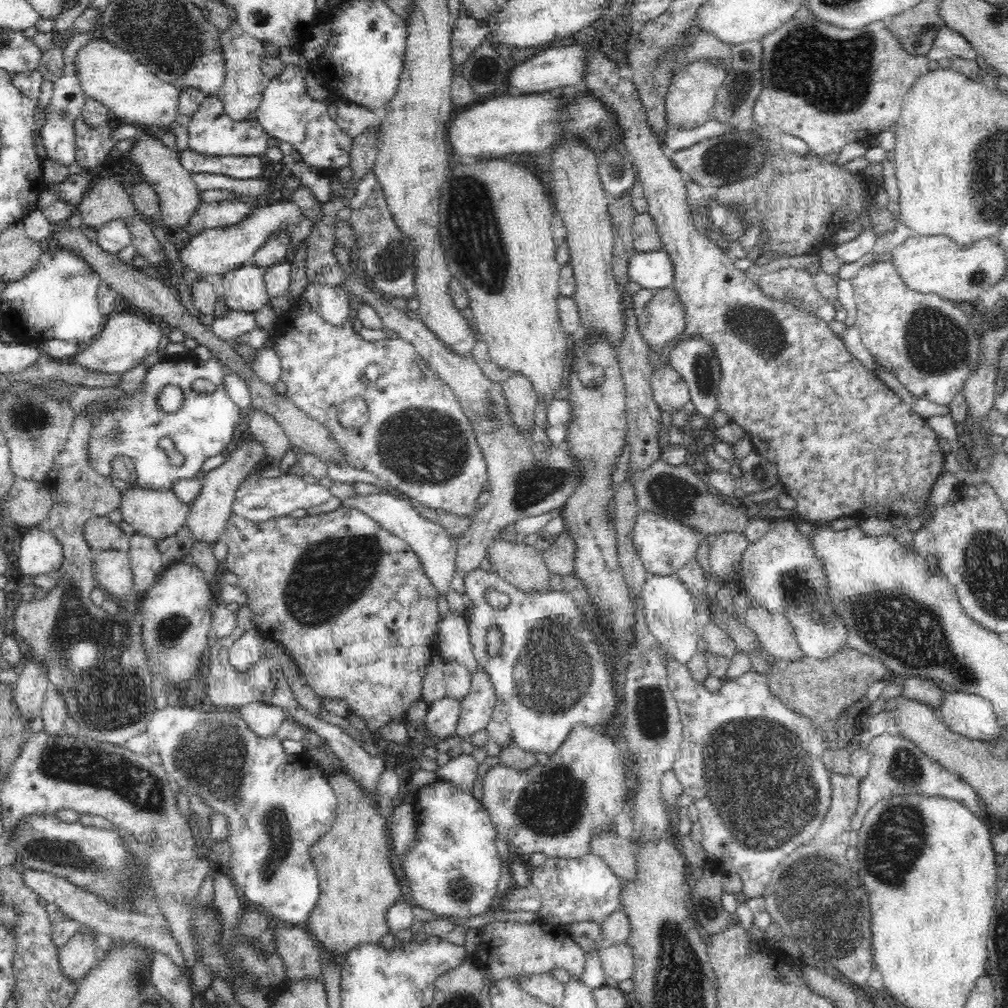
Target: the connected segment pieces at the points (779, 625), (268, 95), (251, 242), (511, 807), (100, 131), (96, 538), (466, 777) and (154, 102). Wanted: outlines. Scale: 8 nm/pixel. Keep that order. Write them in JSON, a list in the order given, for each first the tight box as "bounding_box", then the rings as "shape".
[{"bounding_box":[745,605,804,662],"shape":[[[750,605],[746,611],[745,624],[758,637],[765,655],[775,660],[794,662],[804,655],[791,623],[782,614],[771,614],[763,606]]]},{"bounding_box":[256,66,353,169],"shape":[[[285,66],[277,78],[269,80],[256,119],[270,137],[290,143],[293,150],[302,155],[302,162],[308,166],[341,169],[349,165],[353,139],[328,115],[324,101],[314,100],[307,93],[303,66]]]},{"bounding_box":[179,201,304,276],"shape":[[[274,201],[265,206],[254,207],[250,214],[236,224],[203,230],[190,239],[188,246],[179,249],[180,262],[192,270],[193,276],[210,276],[222,274],[238,267],[251,264],[254,253],[266,240],[278,230],[290,230],[292,226],[300,224],[304,213],[293,201]]]},{"bounding_box":[481,724,626,858],"shape":[[[576,724],[572,728],[572,732],[566,737],[566,740],[558,747],[558,750],[549,755],[549,759],[541,766],[539,763],[534,764],[528,770],[515,770],[514,768],[498,765],[490,768],[482,778],[483,797],[481,799],[483,807],[488,812],[490,820],[493,822],[494,828],[500,838],[503,838],[511,847],[513,852],[518,854],[534,854],[534,852],[542,853],[546,858],[580,858],[584,854],[590,854],[590,842],[596,834],[600,834],[600,830],[612,830],[616,827],[616,816],[621,812],[626,812],[626,774],[623,774],[622,753],[618,749],[617,743],[614,742],[610,734],[604,734],[594,726],[584,726]]]},{"bounding_box":[74,116,114,169],"shape":[[[81,116],[74,120],[74,134],[76,142],[75,161],[83,169],[94,168],[108,159],[112,152],[114,140],[110,138],[110,126],[88,128]]]},{"bounding_box":[84,516,129,552],"shape":[[[109,516],[93,517],[86,522],[84,536],[96,552],[104,550],[129,551],[129,535],[109,520]]]},{"bounding_box":[436,753,478,792],"shape":[[[461,753],[444,766],[439,767],[436,775],[444,781],[454,782],[456,786],[461,786],[462,790],[472,792],[476,780],[478,780],[478,766],[472,755]]]},{"bounding_box":[74,36,180,151],"shape":[[[98,36],[80,49],[74,60],[79,86],[88,99],[93,98],[104,104],[119,120],[157,134],[165,146],[178,151],[176,136],[170,128],[179,115],[180,89],[158,79],[148,66],[138,62],[134,54],[122,51],[106,40],[99,40]]]}]

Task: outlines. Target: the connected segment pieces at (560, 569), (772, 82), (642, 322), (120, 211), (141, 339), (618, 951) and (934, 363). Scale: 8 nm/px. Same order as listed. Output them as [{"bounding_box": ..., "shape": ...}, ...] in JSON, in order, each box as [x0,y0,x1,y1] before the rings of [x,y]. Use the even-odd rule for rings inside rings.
[{"bounding_box":[542,530,576,576],"shape":[[[564,530],[554,538],[556,542],[542,554],[551,574],[566,576],[574,572],[576,545],[574,537],[570,535]]]},{"bounding_box":[751,3,929,157],"shape":[[[805,3],[792,19],[788,19],[782,26],[776,28],[774,32],[767,35],[762,40],[762,90],[753,106],[751,123],[761,126],[774,126],[776,131],[784,132],[803,140],[810,147],[810,154],[816,157],[825,157],[831,153],[840,153],[842,149],[850,143],[861,141],[868,142],[873,136],[883,130],[889,130],[892,124],[896,123],[901,113],[903,98],[910,92],[910,86],[914,85],[920,75],[929,71],[929,58],[927,55],[912,55],[902,49],[902,44],[898,43],[898,36],[890,32],[886,27],[886,22],[877,21],[864,25],[862,29],[848,30],[842,27],[834,27],[828,22],[818,22],[814,19],[812,11]]]},{"bounding_box":[637,287,685,349],"shape":[[[671,287],[656,290],[637,316],[637,327],[646,346],[662,349],[675,344],[675,337],[685,330],[685,316],[680,297]]]},{"bounding_box":[77,174,137,229],"shape":[[[117,174],[98,177],[84,192],[77,210],[81,216],[81,226],[96,229],[106,222],[137,212],[130,191],[124,187]]]},{"bounding_box":[70,314,162,374],"shape":[[[112,314],[105,319],[105,325],[100,334],[84,350],[77,352],[70,362],[83,366],[92,372],[107,372],[108,374],[122,374],[140,366],[143,360],[157,350],[158,342],[162,338],[160,324],[148,322],[146,318],[134,314]]]},{"bounding_box":[599,942,634,983],"shape":[[[626,942],[599,950],[605,976],[621,983],[634,975],[633,952]]]},{"bounding_box":[850,261,980,405],"shape":[[[878,261],[862,267],[850,282],[854,289],[856,323],[860,338],[873,360],[896,374],[895,377],[900,384],[916,398],[924,398],[939,405],[949,405],[958,394],[958,390],[963,390],[968,374],[972,374],[974,366],[978,366],[980,360],[980,335],[972,318],[968,318],[957,304],[936,294],[910,290],[891,261]]]}]

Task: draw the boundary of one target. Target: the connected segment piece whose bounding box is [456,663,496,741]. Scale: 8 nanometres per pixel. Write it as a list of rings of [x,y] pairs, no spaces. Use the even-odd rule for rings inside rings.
[[[479,663],[476,672],[471,674],[469,693],[460,701],[456,739],[470,741],[476,732],[486,729],[495,702],[493,682],[486,674],[485,667]]]

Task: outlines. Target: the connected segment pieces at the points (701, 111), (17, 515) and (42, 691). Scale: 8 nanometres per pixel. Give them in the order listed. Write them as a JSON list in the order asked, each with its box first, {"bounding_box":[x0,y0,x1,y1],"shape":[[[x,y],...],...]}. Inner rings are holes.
[{"bounding_box":[665,61,728,130],"shape":[[[695,61],[675,71],[665,98],[667,126],[690,130],[711,120],[710,108],[714,106],[718,89],[722,87],[728,74],[724,72],[724,65],[723,63],[714,66],[714,64],[702,64],[702,61]]]},{"bounding_box":[5,477,53,531],"shape":[[[18,477],[5,501],[10,520],[20,531],[46,524],[53,506],[52,496],[44,483]]]},{"bounding_box":[14,658,50,721],"shape":[[[31,658],[28,664],[24,664],[14,687],[14,702],[20,709],[23,718],[33,721],[41,716],[41,708],[50,689],[46,669],[41,662],[36,662]]]}]

